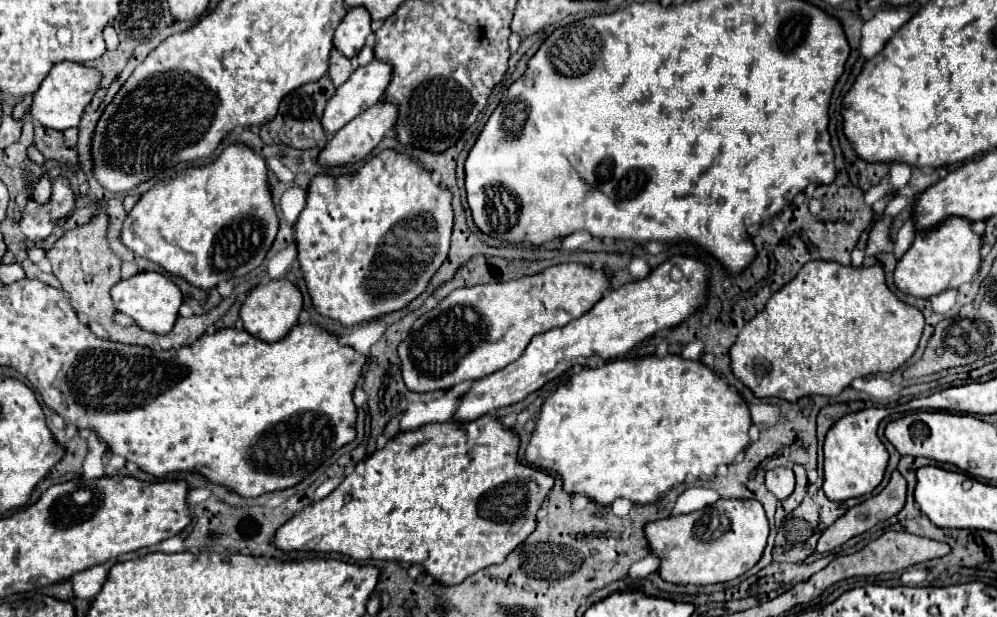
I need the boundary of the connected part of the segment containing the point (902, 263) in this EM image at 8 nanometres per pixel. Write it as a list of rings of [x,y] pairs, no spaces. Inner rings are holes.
[[[949,217],[935,229],[915,233],[913,245],[899,259],[893,279],[895,287],[907,295],[929,299],[947,289],[959,289],[965,283],[971,283],[981,265],[981,235],[971,231],[971,223],[959,217]]]

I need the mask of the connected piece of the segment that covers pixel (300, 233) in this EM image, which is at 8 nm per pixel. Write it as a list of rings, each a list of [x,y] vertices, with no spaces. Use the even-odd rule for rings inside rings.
[[[385,149],[379,155],[371,157],[359,171],[355,171],[353,175],[341,175],[341,177],[331,177],[331,175],[317,175],[311,179],[309,187],[307,187],[307,203],[305,209],[301,211],[297,223],[295,223],[295,245],[297,245],[297,259],[299,259],[299,269],[303,273],[307,291],[311,295],[311,305],[313,309],[323,315],[329,317],[337,323],[341,323],[343,327],[353,327],[359,325],[363,321],[371,321],[377,319],[379,315],[387,315],[393,311],[399,311],[403,307],[407,307],[415,297],[419,297],[425,287],[429,285],[431,277],[437,273],[437,269],[443,265],[443,261],[447,259],[449,253],[449,239],[451,239],[451,229],[453,229],[453,207],[451,207],[451,191],[437,185],[431,179],[431,173],[423,167],[417,165],[415,161],[411,161],[409,157]]]

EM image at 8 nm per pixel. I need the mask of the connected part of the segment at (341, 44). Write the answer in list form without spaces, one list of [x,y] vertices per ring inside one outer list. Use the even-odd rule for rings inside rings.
[[[353,7],[347,11],[343,21],[339,23],[333,45],[339,49],[345,57],[357,55],[357,51],[365,45],[365,37],[371,33],[371,17],[365,7]]]

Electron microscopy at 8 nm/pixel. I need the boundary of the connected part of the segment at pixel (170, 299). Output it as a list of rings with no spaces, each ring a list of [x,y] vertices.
[[[143,271],[125,281],[115,283],[111,289],[111,299],[119,313],[129,315],[135,321],[135,325],[139,325],[141,329],[145,329],[149,333],[157,333],[157,335],[165,335],[173,329],[173,325],[179,317],[177,311],[183,303],[183,295],[181,295],[179,287],[155,271]]]

